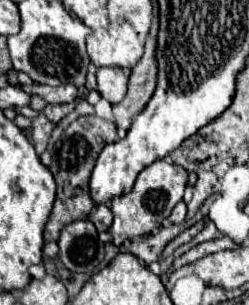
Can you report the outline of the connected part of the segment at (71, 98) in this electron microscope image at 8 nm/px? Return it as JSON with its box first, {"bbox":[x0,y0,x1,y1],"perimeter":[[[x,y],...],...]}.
{"bbox":[24,85,76,103],"perimeter":[[[32,85],[32,87],[26,87],[24,89],[28,93],[36,93],[40,95],[42,99],[46,99],[48,103],[74,103],[76,101],[76,87],[74,85],[60,85],[60,87],[50,87],[50,85]]]}

